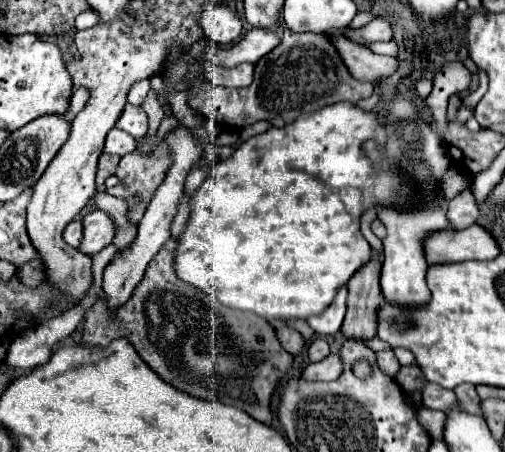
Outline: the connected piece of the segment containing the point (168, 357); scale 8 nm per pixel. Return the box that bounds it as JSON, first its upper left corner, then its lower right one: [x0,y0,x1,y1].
[83,248,291,426]

